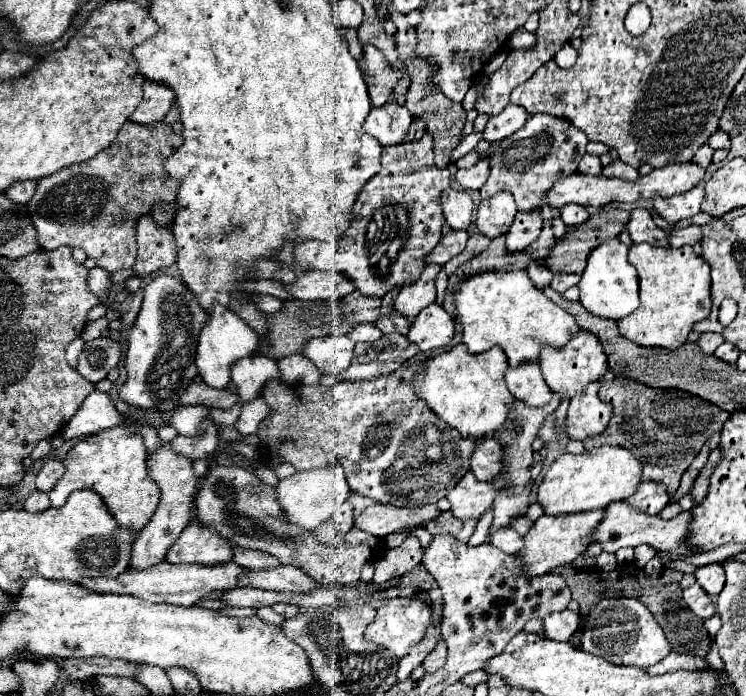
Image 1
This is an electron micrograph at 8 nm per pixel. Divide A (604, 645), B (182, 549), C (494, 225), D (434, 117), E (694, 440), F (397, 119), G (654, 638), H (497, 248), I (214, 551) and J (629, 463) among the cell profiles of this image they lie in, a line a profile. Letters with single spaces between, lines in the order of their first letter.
A G
B I
C
D
E
F
H
J

